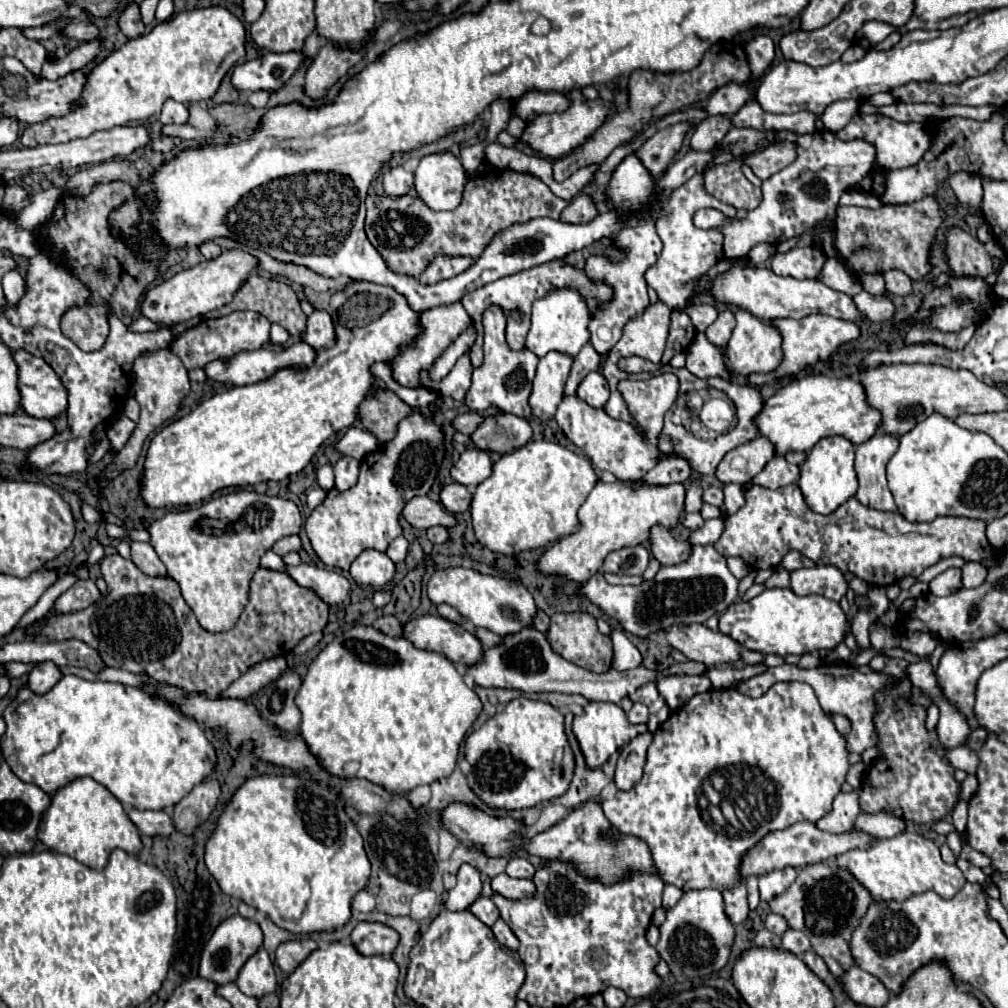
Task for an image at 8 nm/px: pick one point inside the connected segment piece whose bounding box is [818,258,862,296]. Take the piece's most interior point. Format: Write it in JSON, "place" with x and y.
{"place":[834,274]}

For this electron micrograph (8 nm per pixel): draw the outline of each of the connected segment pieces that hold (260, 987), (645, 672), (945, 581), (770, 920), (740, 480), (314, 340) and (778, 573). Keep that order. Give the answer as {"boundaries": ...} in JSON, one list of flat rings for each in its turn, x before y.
{"boundaries":[[[258,948,258,952,254,956,250,956,248,962,242,966,242,970,236,978,236,986,246,996,254,996,254,998,260,998,260,996,276,990,274,966,264,948]],[[536,628,532,630,522,630,520,634,506,636,504,642,496,648,484,650,484,658,480,664,472,666,468,672,474,676,474,682,484,688,514,688,522,692,566,692,566,694,582,694,588,700,606,700,618,704,624,696,630,696,636,688,646,684,652,678,664,676,664,674,690,674,690,676,700,676,706,674,712,666,706,666,702,662,684,662,684,664,674,664,672,668,666,670,648,670,648,668,634,668,634,670,614,670,610,668,608,672,596,674,590,670,584,670,562,656,558,656,546,636,538,632]],[[948,568,946,572,938,574,930,584,928,584,928,590,934,594,934,596,948,596,956,590,960,590,962,582,960,582,960,568]],[[768,914,768,918,766,918,766,928,768,928,770,932,782,936,782,934,786,932,788,924,786,924,786,920,784,920,782,916,778,916,778,914]],[[754,438,752,442,746,442,744,446,730,450,724,456,724,462,720,462,716,476,724,484,748,484,774,458,774,450,776,448,768,438]],[[314,310,308,316,306,330,302,334,302,340,310,344,312,348,330,348,335,342,335,331,332,326,332,316,326,310]],[[782,566,774,568,774,574,766,580,764,586,766,586,768,590,770,590,770,588,788,588,788,586,790,586,790,574,788,574,788,570,784,570]]]}

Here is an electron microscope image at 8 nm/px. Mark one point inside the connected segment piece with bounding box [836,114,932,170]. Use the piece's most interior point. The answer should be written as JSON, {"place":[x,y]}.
{"place":[899,144]}

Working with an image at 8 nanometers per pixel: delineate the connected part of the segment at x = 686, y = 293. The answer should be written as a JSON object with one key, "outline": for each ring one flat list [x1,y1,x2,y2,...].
{"outline":[[704,172,694,174,686,184,682,184,678,190,672,192,672,198,668,198,668,202,660,212,660,218,656,220,656,230,664,242,664,250,656,266,652,266,652,270,648,270,646,274,646,282,658,292,658,298,672,310,684,310,688,298,696,288,698,278,724,258,722,234,718,230,700,230,692,224,692,214,698,208,718,208,728,216,736,214,734,206,722,204,712,194,708,194,708,190,704,188]]}

